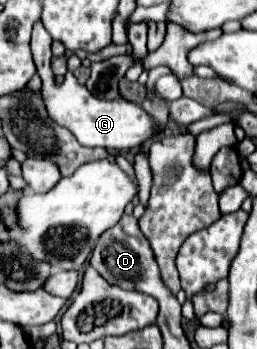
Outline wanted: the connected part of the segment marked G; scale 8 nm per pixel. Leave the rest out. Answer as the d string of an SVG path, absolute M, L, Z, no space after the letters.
M41 22L35 24L33 36L31 36L31 52L37 69L37 74L43 80L41 86L41 100L43 106L53 122L59 126L71 130L71 134L79 140L83 146L101 146L105 150L129 150L141 146L145 140L155 136L155 122L133 102L127 100L97 100L89 94L85 86L77 82L73 74L65 74L63 82L59 84L55 80L55 74L51 70L50 59L53 56L51 51L51 36L41 28Z

